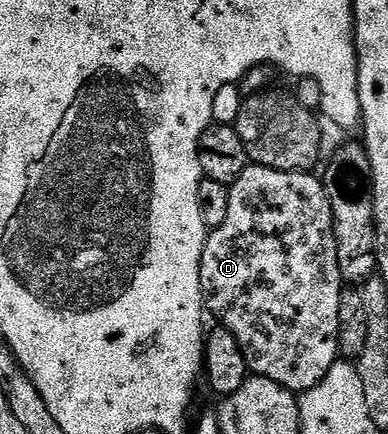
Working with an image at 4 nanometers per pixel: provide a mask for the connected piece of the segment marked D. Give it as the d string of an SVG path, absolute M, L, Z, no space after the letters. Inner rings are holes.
M250 165L229 187L229 207L227 208L227 220L223 224L208 231L201 257L201 291L205 297L205 305L208 313L213 314L220 322L239 340L239 348L245 357L245 363L249 365L250 371L258 378L275 380L283 388L292 390L300 396L305 391L315 388L327 372L339 360L339 304L341 303L341 292L343 283L339 272L339 260L337 259L337 241L335 240L335 228L333 227L333 209L329 194L325 190L324 181L316 178L313 172L283 172L272 170L266 166Z

